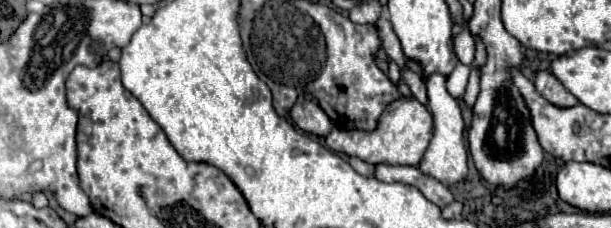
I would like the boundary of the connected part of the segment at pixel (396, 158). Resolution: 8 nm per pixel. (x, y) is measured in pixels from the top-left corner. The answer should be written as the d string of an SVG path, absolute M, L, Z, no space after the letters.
M400 96L390 106L386 106L376 130L360 132L360 130L334 128L326 136L326 144L334 152L340 152L346 156L356 156L356 158L370 162L370 164L386 162L386 164L416 166L422 160L430 138L432 138L432 114L430 114L430 110L424 104L420 104L414 96L410 96L410 98Z

